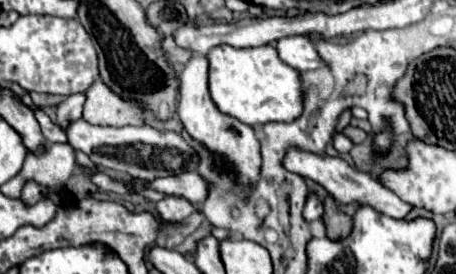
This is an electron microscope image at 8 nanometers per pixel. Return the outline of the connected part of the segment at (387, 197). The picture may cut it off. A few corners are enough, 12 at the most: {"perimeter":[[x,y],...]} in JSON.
{"perimeter":[[289,149],[285,167],[339,205],[405,219],[411,205],[339,157]]}

